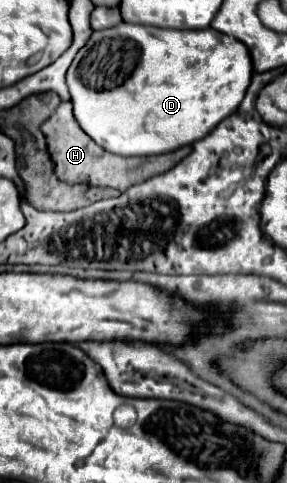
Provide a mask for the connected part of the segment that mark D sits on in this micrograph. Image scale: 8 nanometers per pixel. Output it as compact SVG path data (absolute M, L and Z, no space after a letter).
M118 24L114 28L108 30L98 30L90 36L90 40L78 50L76 58L72 60L68 72L66 72L66 84L72 96L72 104L74 104L74 118L80 124L80 128L84 132L88 132L88 136L102 146L104 150L118 154L118 156L150 156L150 154L166 154L166 152L174 152L186 144L192 144L196 140L202 140L212 128L218 126L218 122L222 122L228 114L232 114L238 104L242 102L246 88L250 86L250 78L252 78L252 60L250 60L250 52L248 48L226 34L216 32L214 28L206 28L206 30L164 30L164 28L154 28L154 26L138 26L138 24Z

